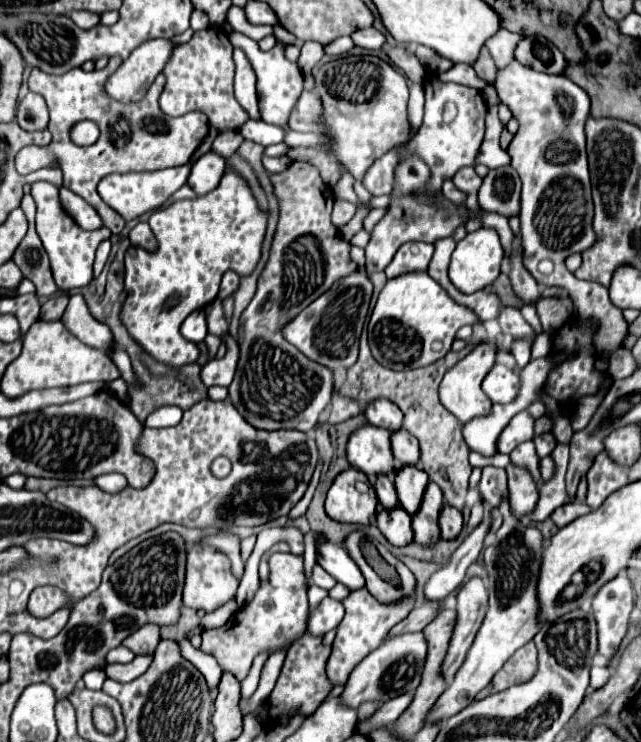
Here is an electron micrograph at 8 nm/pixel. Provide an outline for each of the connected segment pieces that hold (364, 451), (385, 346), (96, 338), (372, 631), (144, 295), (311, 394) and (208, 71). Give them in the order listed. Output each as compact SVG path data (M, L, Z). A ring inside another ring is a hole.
M363 424L357 432L351 432L347 444L349 464L369 476L375 482L377 474L389 474L393 478L395 464L389 444L389 430L373 424Z
M411 272L387 280L379 292L377 304L369 320L369 346L373 358L389 370L423 368L443 358L455 338L455 332L465 325L473 325L477 316L455 304L447 292L427 274Z
M75 294L75 296L69 298L67 330L73 336L77 336L81 342L85 342L87 346L101 348L105 352L113 346L111 330L91 316L91 312L89 312L81 294Z
M367 588L361 590L353 590L345 600L345 618L341 620L339 628L337 628L337 636L333 642L333 656L327 662L327 676L333 684L345 684L345 680L349 678L349 672L353 672L353 668L369 654L373 652L389 634L389 630L407 618L407 614L413 610L415 598L413 596L405 596L405 600L401 600L401 604L381 604L379 600L375 600Z
M225 172L221 178L221 184L195 200L179 200L173 202L171 206L157 210L151 214L151 230L159 242L157 252L149 254L143 248L131 246L125 252L125 304L121 310L121 320L127 326L129 334L157 360L171 364L171 366L183 366L191 364L199 358L199 348L195 343L185 340L179 332L183 320L197 308L211 304L219 292L221 276L227 270L235 270L239 276L247 276L253 272L261 258L261 244L265 236L265 226L267 226L267 212L261 212L257 208L257 202L247 186L247 182L237 176L235 172ZM179 294L181 300L175 308L167 310L163 304L169 296Z
M291 162L287 170L273 174L267 172L273 184L275 198L279 202L279 222L271 242L269 260L257 280L257 292L249 306L241 314L241 330L239 330L239 364L229 386L229 400L233 406L245 416L253 428L261 430L281 430L281 428L297 428L301 432L311 432L317 424L319 414L331 400L333 378L331 370L321 364L307 360L299 350L295 350L281 334L285 322L297 316L305 306L309 306L317 296L321 296L335 280L349 276L357 270L357 264L351 260L349 250L351 244L345 242L339 230L331 224L331 208L333 208L333 192L327 184L323 184L317 168L307 162Z
M207 28L195 32L187 44L181 44L173 50L169 62L163 68L167 76L165 90L159 98L159 106L167 116L181 116L193 110L203 112L209 118L209 124L219 132L237 130L243 122L247 122L247 112L239 106L233 96L233 46L221 28Z

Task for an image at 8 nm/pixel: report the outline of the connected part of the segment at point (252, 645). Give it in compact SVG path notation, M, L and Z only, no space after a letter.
M271 554L269 578L261 580L253 600L239 608L225 626L203 630L201 650L217 658L225 672L231 672L237 680L249 674L253 658L263 652L275 652L295 642L307 628L307 586L303 574L303 558L295 554Z

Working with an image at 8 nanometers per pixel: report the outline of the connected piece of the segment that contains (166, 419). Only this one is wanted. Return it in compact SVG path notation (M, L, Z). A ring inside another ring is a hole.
M161 406L153 414L149 414L145 426L149 428L165 428L165 426L175 426L183 416L183 410L177 406Z

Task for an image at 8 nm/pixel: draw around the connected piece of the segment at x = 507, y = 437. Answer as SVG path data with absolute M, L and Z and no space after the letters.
M519 412L511 418L511 424L503 428L503 432L497 438L497 450L501 454L509 454L515 446L519 446L525 440L533 440L533 416L529 412Z

